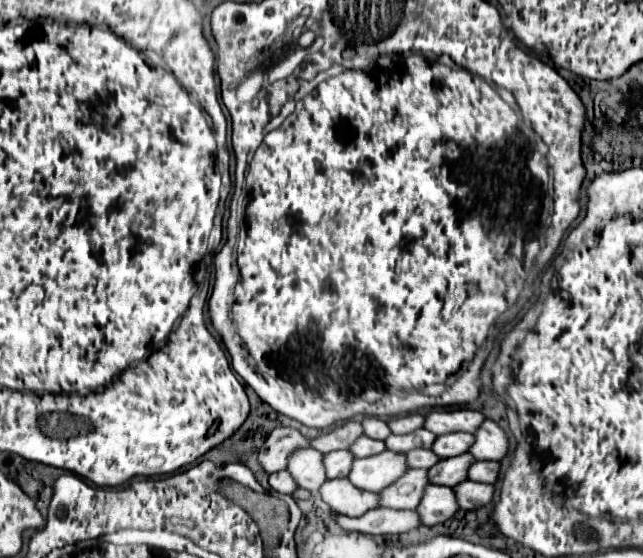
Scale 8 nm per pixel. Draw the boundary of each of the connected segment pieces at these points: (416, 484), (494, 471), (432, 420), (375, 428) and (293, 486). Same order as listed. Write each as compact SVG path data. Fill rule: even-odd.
M408 470L404 478L400 478L392 488L386 488L380 492L380 498L384 500L384 508L396 508L396 510L414 510L418 508L428 480L428 470Z
M478 462L472 464L468 470L468 478L474 482L486 482L486 484L496 484L500 474L500 462Z
M434 410L426 414L426 428L430 432L450 434L450 432L476 432L486 416L478 410Z
M364 418L362 426L366 430L366 436L370 436L374 440L386 440L392 434L388 424L384 420L378 420L378 418Z
M286 470L270 474L270 486L282 494L294 494L298 490L298 484L294 482L294 478Z

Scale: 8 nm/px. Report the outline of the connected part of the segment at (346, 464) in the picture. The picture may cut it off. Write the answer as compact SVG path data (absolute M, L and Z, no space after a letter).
M338 450L324 456L324 464L328 470L328 478L346 478L350 474L354 462L354 454L350 450Z

